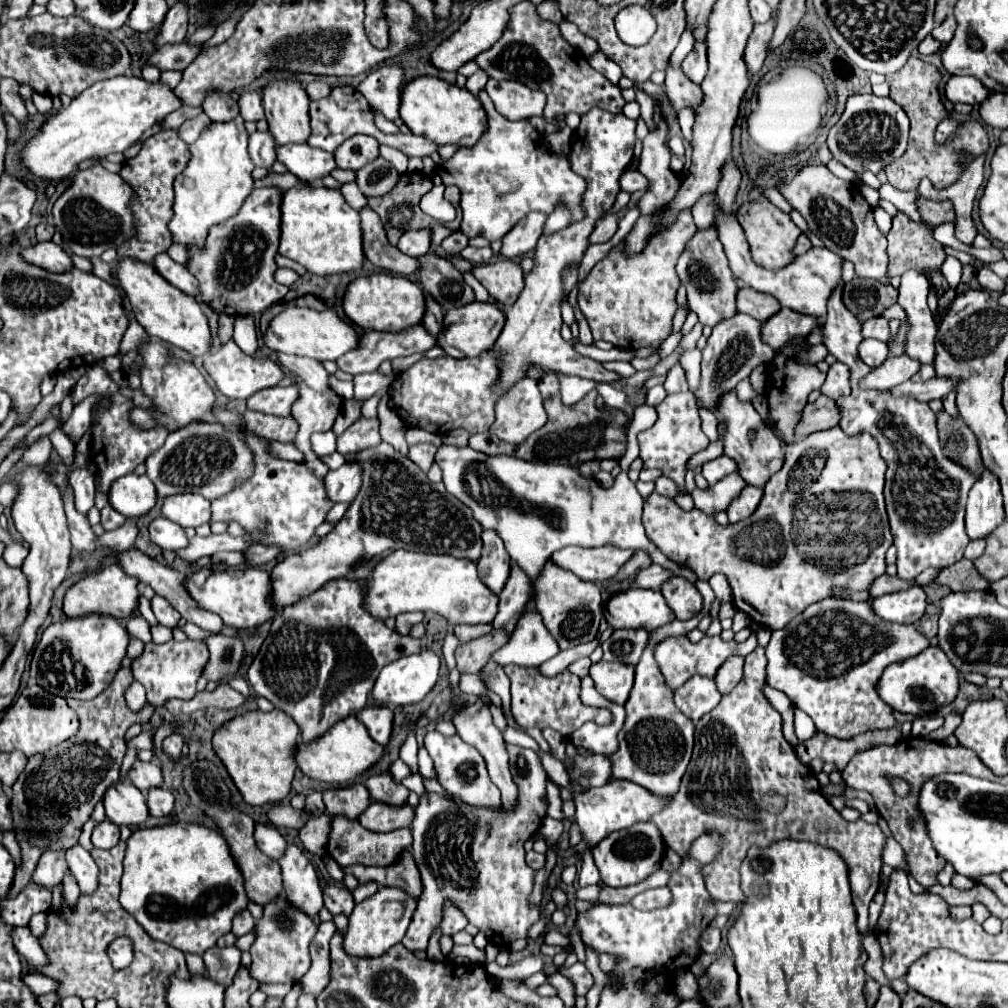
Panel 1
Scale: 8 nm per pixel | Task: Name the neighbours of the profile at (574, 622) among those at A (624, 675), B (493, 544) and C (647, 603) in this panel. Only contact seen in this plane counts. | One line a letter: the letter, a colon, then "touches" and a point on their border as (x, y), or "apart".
A: apart
B: apart
C: touches (603, 607)

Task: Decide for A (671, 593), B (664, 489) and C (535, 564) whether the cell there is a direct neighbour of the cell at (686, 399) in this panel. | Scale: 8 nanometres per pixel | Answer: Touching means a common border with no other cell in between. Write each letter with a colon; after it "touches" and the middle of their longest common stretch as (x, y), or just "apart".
A: apart
B: touches (673, 480)
C: touches (645, 430)

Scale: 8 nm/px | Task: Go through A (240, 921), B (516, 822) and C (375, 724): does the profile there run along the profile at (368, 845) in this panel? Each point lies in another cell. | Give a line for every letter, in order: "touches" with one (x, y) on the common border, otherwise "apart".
A: apart
B: touches (411, 837)
C: apart

